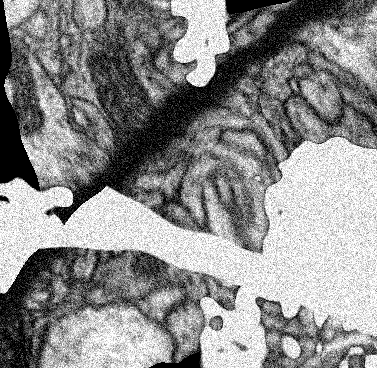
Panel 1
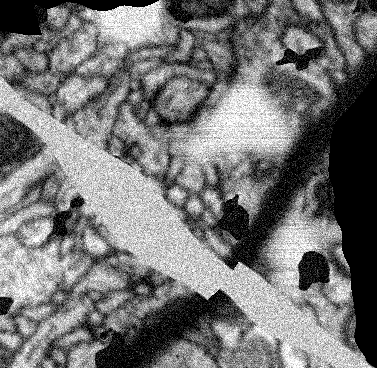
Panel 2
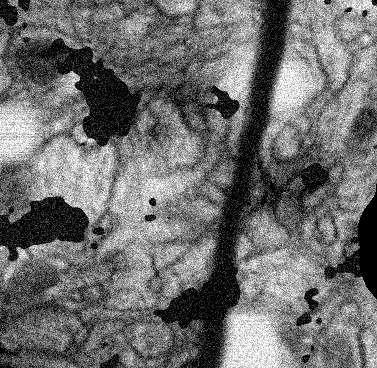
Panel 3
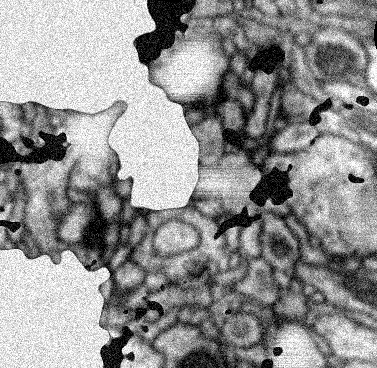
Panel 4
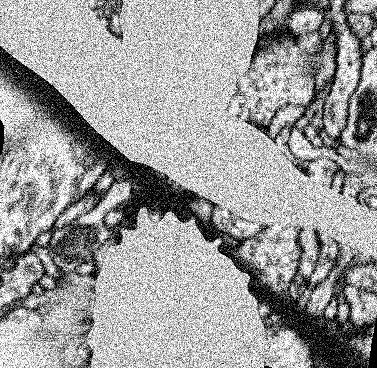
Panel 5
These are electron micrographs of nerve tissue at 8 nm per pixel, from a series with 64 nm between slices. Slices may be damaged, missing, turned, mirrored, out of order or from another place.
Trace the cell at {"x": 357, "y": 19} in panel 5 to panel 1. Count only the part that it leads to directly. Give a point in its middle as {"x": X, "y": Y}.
{"x": 36, "y": 26}

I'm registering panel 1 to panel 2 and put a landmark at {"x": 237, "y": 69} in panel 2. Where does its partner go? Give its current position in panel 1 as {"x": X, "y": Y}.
{"x": 146, "y": 51}

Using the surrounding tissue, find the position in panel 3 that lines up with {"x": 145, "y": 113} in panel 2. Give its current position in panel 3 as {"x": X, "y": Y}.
{"x": 189, "y": 100}

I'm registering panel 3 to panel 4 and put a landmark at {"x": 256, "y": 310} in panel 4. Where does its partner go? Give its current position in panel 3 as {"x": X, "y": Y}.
{"x": 134, "y": 318}

